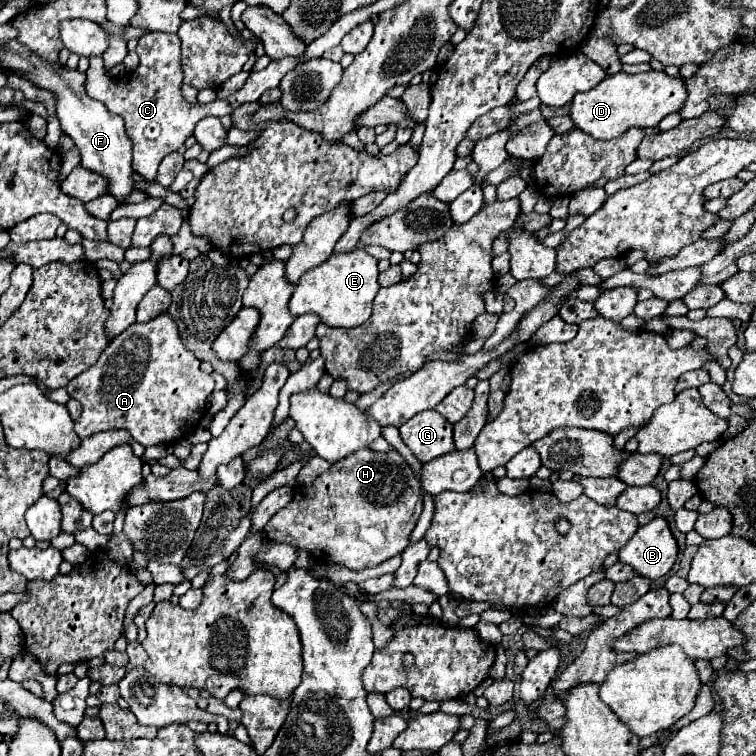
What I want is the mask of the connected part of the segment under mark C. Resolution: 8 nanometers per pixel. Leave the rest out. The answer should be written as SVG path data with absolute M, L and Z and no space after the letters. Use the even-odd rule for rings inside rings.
M148 32L138 40L136 54L140 58L140 64L136 70L126 72L120 78L110 78L104 70L104 60L100 56L90 58L90 68L86 72L86 92L88 96L100 100L106 104L106 108L112 114L118 114L124 118L126 132L134 144L134 160L132 168L136 174L140 174L148 184L156 182L156 172L162 162L162 158L170 152L176 152L188 136L194 134L194 126L204 116L224 116L232 114L238 106L248 102L258 102L262 92L276 88L286 72L290 72L296 66L294 58L270 62L260 72L250 72L246 84L232 96L224 100L214 100L210 104L188 104L180 94L182 84L182 62L180 62L180 38L178 34L166 34L166 32Z

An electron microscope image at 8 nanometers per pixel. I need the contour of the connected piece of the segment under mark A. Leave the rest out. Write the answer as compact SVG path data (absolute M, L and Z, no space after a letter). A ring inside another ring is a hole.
M162 312L160 316L156 316L156 320L144 324L136 322L120 336L116 336L112 344L106 346L106 352L100 354L96 364L72 378L66 390L84 406L80 420L76 422L76 434L80 438L88 438L98 430L124 428L130 431L136 441L148 447L154 444L174 444L184 434L188 436L194 430L194 424L198 424L198 420L202 418L208 396L214 390L214 380L210 374L200 370L200 360L184 348L176 322L166 312Z

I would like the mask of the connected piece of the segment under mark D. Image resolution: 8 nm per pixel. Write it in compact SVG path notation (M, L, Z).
M648 70L642 74L618 72L614 76L606 76L592 90L576 94L570 104L570 118L574 120L576 128L580 128L588 136L610 140L624 134L632 126L658 126L664 116L678 112L684 106L686 96L686 84L680 76L672 78L666 72L656 70Z

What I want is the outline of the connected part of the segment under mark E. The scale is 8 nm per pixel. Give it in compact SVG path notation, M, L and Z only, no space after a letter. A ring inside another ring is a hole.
M354 248L348 254L332 254L320 266L304 272L300 284L296 286L288 308L294 316L302 316L306 312L314 312L328 326L336 328L356 328L364 324L372 314L372 300L378 286L378 268L376 258L364 252L364 248Z

